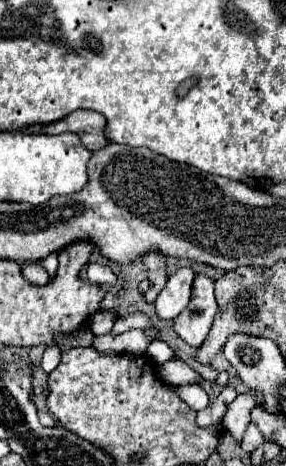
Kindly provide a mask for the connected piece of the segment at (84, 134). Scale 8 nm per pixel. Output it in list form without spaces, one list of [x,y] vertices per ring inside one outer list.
[[[73,111],[67,117],[55,121],[55,123],[47,123],[47,125],[29,125],[25,129],[21,129],[21,133],[47,133],[47,135],[61,135],[61,133],[77,133],[81,143],[91,149],[97,151],[105,145],[109,145],[109,139],[105,135],[107,131],[107,121],[101,113],[95,111]]]

